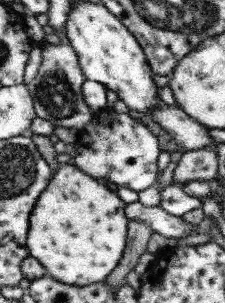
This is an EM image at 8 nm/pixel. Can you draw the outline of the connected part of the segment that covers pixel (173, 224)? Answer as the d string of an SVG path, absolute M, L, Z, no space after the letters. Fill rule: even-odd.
M135 201L128 203L127 212L130 221L137 220L138 223L151 226L154 232L166 238L184 238L184 236L188 236L189 234L196 234L192 233L195 225L187 224L182 216L174 216L174 214L170 214L170 212L164 210L160 205L150 207L144 206L144 204L141 204L139 201Z

